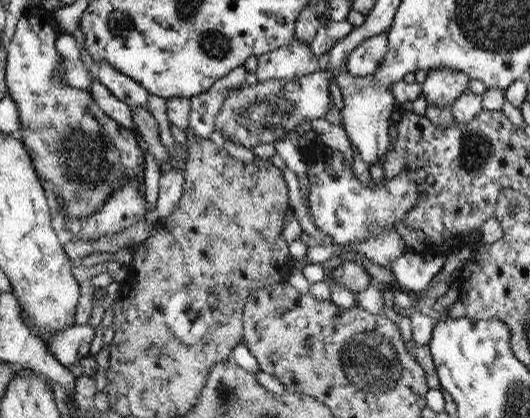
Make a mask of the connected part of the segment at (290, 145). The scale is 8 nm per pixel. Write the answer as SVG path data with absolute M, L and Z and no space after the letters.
M290 139L275 140L274 146L276 153L279 154L281 160L283 160L286 166L295 172L295 176L297 176L297 180L299 180L303 208L305 208L305 212L308 212L308 215L310 215L311 207L309 207L309 203L307 203L307 194L309 194L309 191L307 191L309 190L309 179L307 179L307 172L309 172L309 167L307 167L307 163L303 160L303 153L301 149Z

